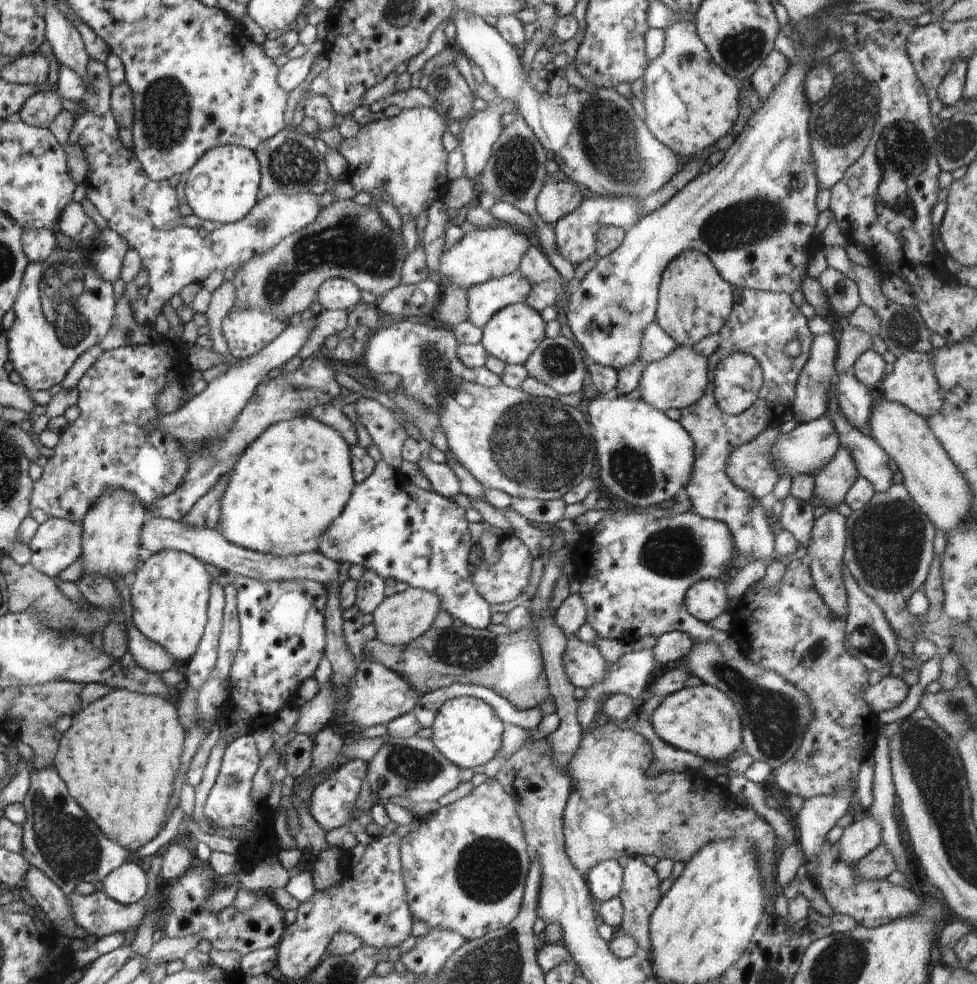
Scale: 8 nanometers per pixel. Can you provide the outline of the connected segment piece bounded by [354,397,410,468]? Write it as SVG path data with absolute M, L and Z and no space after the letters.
M362 397L354 404L354 410L360 424L366 428L372 442L382 453L386 464L397 468L403 460L402 446L410 438L406 428L398 424L396 415L377 400Z

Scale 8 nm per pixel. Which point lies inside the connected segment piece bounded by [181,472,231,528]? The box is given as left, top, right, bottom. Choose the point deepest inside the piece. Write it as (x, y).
(205, 514)

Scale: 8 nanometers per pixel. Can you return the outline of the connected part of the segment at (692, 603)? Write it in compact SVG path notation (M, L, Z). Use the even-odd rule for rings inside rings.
M700 580L688 590L684 606L693 618L709 623L727 610L726 586L722 580Z

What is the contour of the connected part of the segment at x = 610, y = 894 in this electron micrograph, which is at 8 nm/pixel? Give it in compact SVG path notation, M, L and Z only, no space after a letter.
M616 860L598 862L588 872L588 887L594 899L610 900L618 896L623 884L623 869Z

